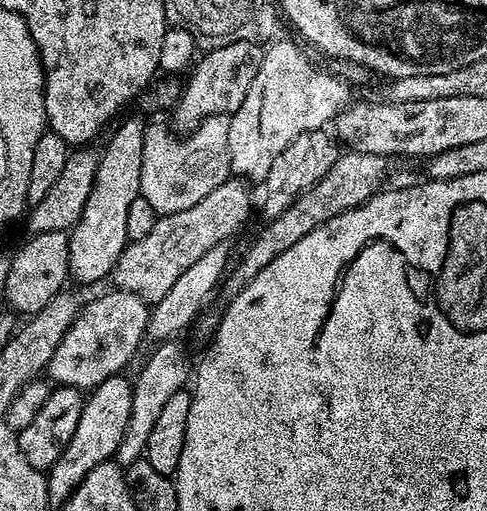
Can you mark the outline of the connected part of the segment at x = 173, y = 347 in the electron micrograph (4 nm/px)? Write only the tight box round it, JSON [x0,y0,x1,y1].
[115,340,191,468]

